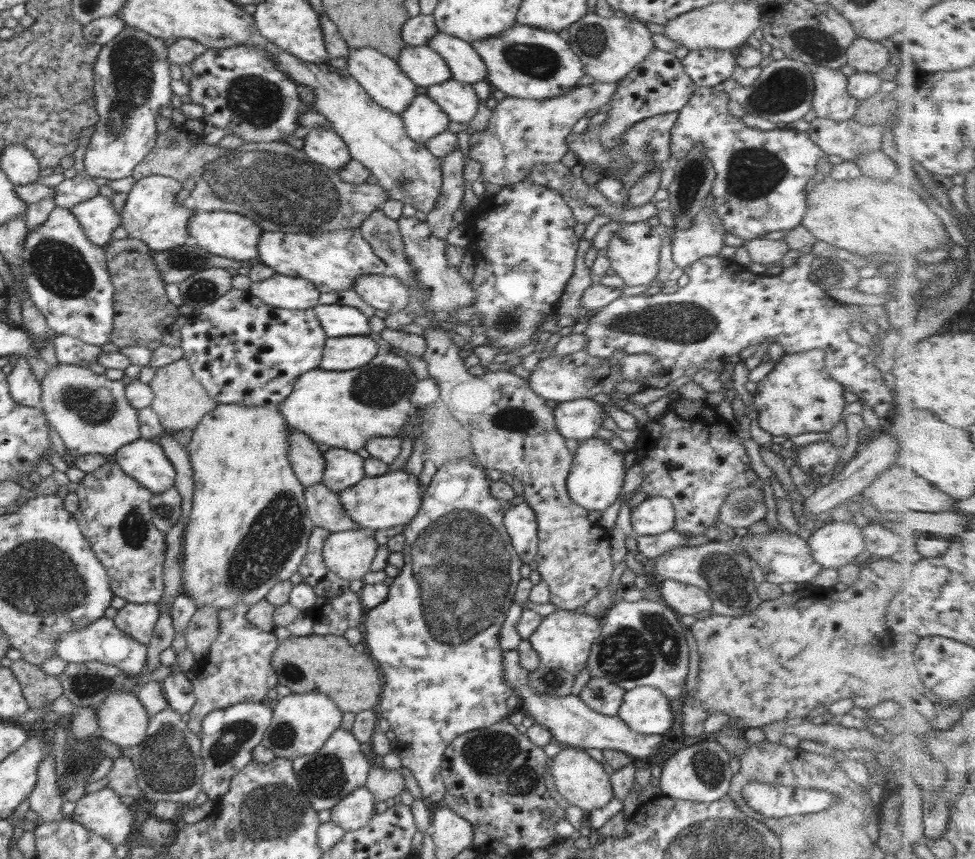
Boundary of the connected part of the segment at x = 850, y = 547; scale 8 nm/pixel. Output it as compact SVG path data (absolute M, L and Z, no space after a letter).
M825 519L813 526L807 543L813 559L825 568L839 569L866 550L862 529L853 521Z

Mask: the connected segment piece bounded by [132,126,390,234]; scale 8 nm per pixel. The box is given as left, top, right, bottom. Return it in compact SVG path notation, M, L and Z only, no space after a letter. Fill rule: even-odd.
M175 126L168 132L158 133L153 149L133 168L132 175L136 180L152 175L168 176L182 183L188 178L194 178L195 186L191 191L190 203L196 211L238 213L253 220L264 231L286 234L313 234L359 228L372 211L382 207L390 198L378 183L363 182L355 185L344 182L336 171L314 162L292 144L280 141L257 142L253 147L243 145L234 149L220 148L218 145L207 145L203 142L193 145L188 132Z

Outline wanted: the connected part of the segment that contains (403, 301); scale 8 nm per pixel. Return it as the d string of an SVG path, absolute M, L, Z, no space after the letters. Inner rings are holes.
M363 274L353 282L355 290L372 308L391 313L407 304L410 289L399 278L386 274Z

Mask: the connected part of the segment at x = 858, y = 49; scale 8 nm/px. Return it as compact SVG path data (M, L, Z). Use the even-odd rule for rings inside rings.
M857 37L845 52L847 64L858 72L877 73L887 64L892 55L887 51L884 42Z

